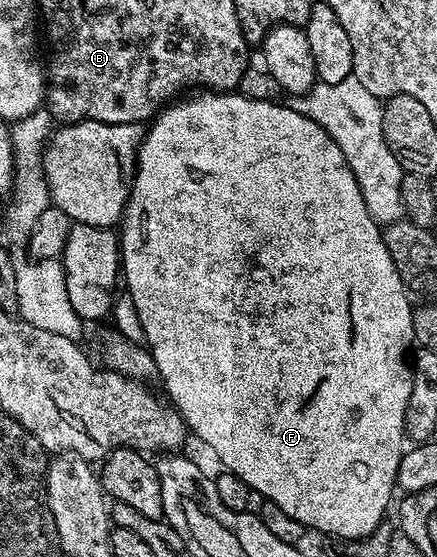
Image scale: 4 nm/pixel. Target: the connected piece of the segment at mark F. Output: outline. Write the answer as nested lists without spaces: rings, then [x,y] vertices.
[[[202,90],[202,91],[199,91],[199,92],[198,92],[198,93],[197,93],[197,94],[198,94],[198,95],[199,95],[199,96],[190,96],[190,97],[188,97],[188,98],[187,98],[187,100],[182,100],[182,99],[183,99],[183,98],[178,98],[178,99],[175,99],[175,100],[174,100],[174,101],[173,101],[173,103],[171,103],[171,104],[170,104],[170,105],[169,105],[169,106],[166,106],[166,107],[163,107],[163,108],[162,108],[162,109],[161,109],[161,111],[159,111],[159,113],[158,113],[158,115],[157,115],[157,116],[155,116],[155,117],[153,117],[153,120],[152,120],[152,123],[151,123],[151,124],[150,124],[150,125],[149,125],[149,127],[150,127],[150,126],[151,126],[151,128],[149,128],[149,127],[147,127],[147,128],[146,128],[146,129],[145,129],[145,132],[144,132],[144,135],[143,135],[143,138],[142,138],[142,144],[141,144],[141,145],[140,145],[140,146],[139,146],[139,147],[138,147],[138,158],[137,158],[137,161],[136,161],[136,163],[135,163],[135,165],[134,165],[134,178],[133,178],[133,180],[131,180],[131,181],[130,181],[130,197],[129,197],[129,198],[128,198],[128,200],[127,200],[127,202],[126,202],[126,209],[124,209],[124,210],[123,210],[123,211],[122,211],[122,218],[121,218],[121,221],[120,221],[120,272],[121,272],[121,275],[122,275],[122,276],[123,276],[123,277],[124,277],[124,284],[125,284],[125,280],[126,280],[126,292],[127,292],[127,294],[128,294],[128,295],[130,295],[130,304],[131,304],[131,306],[132,306],[132,307],[134,307],[134,316],[135,316],[135,318],[136,318],[136,319],[138,319],[138,324],[139,324],[139,326],[140,326],[140,327],[142,327],[142,332],[143,332],[143,334],[144,334],[144,335],[146,335],[146,340],[145,340],[145,339],[144,339],[144,344],[145,344],[145,347],[147,347],[147,348],[149,348],[149,350],[150,350],[150,353],[151,353],[151,354],[152,354],[152,358],[153,358],[153,359],[154,359],[154,361],[155,361],[155,362],[156,362],[156,366],[157,366],[157,367],[158,367],[158,380],[159,380],[159,381],[160,381],[160,384],[163,384],[163,386],[164,386],[164,387],[166,387],[166,392],[167,392],[167,393],[166,393],[166,392],[165,392],[165,395],[166,395],[166,396],[167,396],[167,397],[168,397],[168,400],[169,400],[169,403],[170,403],[170,404],[171,404],[171,405],[173,405],[173,407],[175,407],[175,408],[177,408],[177,410],[178,410],[178,412],[179,412],[179,413],[180,413],[180,415],[182,415],[182,421],[184,421],[184,422],[185,422],[185,423],[186,423],[186,427],[187,427],[187,429],[189,429],[189,431],[190,431],[190,432],[191,432],[191,433],[193,433],[193,435],[194,435],[194,432],[195,432],[195,434],[196,434],[196,435],[198,435],[198,436],[199,436],[199,438],[200,438],[200,439],[202,439],[202,440],[203,440],[203,442],[204,442],[204,443],[206,443],[206,444],[207,444],[207,446],[208,446],[208,447],[210,447],[210,448],[211,448],[211,450],[212,450],[212,451],[214,451],[214,456],[215,456],[215,458],[216,458],[216,459],[218,459],[218,460],[219,460],[219,462],[220,462],[220,463],[222,463],[222,465],[221,465],[221,467],[222,467],[222,468],[223,468],[223,469],[225,469],[225,471],[227,471],[227,472],[231,472],[231,473],[232,473],[232,474],[236,474],[236,478],[240,478],[240,479],[241,479],[241,480],[243,480],[243,481],[244,481],[244,483],[245,483],[245,484],[247,484],[247,485],[248,485],[248,486],[249,486],[249,488],[250,488],[250,490],[251,490],[251,493],[254,493],[254,494],[257,494],[257,495],[258,495],[258,492],[259,492],[259,494],[260,494],[260,495],[259,495],[259,497],[261,497],[261,499],[262,499],[262,500],[271,500],[271,501],[272,501],[272,503],[273,503],[273,504],[275,504],[275,505],[276,505],[276,506],[280,506],[280,510],[284,510],[284,514],[292,514],[292,518],[296,518],[296,519],[297,519],[297,520],[299,520],[299,522],[301,522],[301,523],[302,523],[302,524],[303,524],[303,525],[304,525],[304,526],[305,526],[305,527],[306,527],[306,529],[308,529],[308,530],[313,530],[313,531],[314,531],[314,528],[315,528],[315,530],[316,530],[316,531],[318,531],[318,532],[326,532],[326,533],[322,533],[322,534],[325,534],[325,535],[326,535],[326,536],[327,536],[327,537],[330,537],[330,538],[337,538],[337,539],[339,539],[339,540],[359,540],[359,539],[360,539],[360,538],[364,538],[364,537],[365,537],[365,536],[373,536],[373,535],[374,535],[374,532],[375,532],[375,531],[376,531],[376,529],[378,529],[378,528],[380,528],[380,527],[383,527],[383,524],[384,524],[384,521],[385,521],[385,520],[382,520],[382,519],[384,519],[384,518],[385,518],[385,516],[386,516],[386,507],[388,507],[388,506],[389,506],[389,504],[390,504],[390,495],[392,495],[392,494],[393,494],[393,492],[396,492],[396,481],[397,481],[397,478],[398,478],[398,471],[399,471],[399,470],[400,470],[400,458],[401,458],[401,457],[402,457],[402,454],[403,454],[403,451],[404,451],[404,437],[405,437],[405,434],[406,434],[406,431],[405,431],[405,430],[404,430],[404,410],[408,410],[408,398],[409,398],[409,396],[410,396],[410,395],[412,395],[412,378],[413,378],[413,377],[414,377],[414,369],[413,369],[413,367],[412,367],[412,364],[411,364],[411,361],[410,361],[410,360],[409,360],[409,359],[408,359],[408,357],[409,357],[409,356],[410,356],[410,355],[411,355],[411,352],[412,352],[412,349],[413,349],[413,348],[414,348],[414,347],[415,347],[415,344],[416,344],[416,341],[415,341],[415,338],[414,338],[414,308],[413,308],[413,307],[412,307],[412,303],[411,303],[411,304],[410,304],[410,300],[411,300],[411,297],[410,297],[410,296],[409,296],[409,295],[408,295],[408,293],[407,293],[407,291],[406,291],[406,287],[405,287],[405,286],[404,286],[404,282],[403,282],[403,281],[402,281],[402,279],[401,279],[401,278],[400,278],[400,274],[396,274],[396,266],[392,266],[392,254],[388,254],[388,246],[384,246],[384,242],[383,242],[383,241],[382,241],[382,228],[381,228],[381,227],[380,227],[380,225],[378,225],[378,223],[376,223],[376,222],[375,222],[375,221],[374,221],[374,219],[373,219],[373,218],[372,218],[372,214],[368,214],[368,206],[364,206],[364,194],[360,194],[360,186],[356,186],[356,174],[352,174],[352,170],[351,170],[351,169],[350,169],[350,167],[349,167],[349,166],[348,166],[348,162],[347,162],[347,161],[346,161],[346,159],[345,159],[345,158],[344,158],[344,154],[343,154],[343,153],[342,153],[342,151],[341,151],[341,150],[340,150],[340,146],[336,146],[336,142],[332,142],[332,138],[331,138],[331,137],[330,137],[330,136],[329,136],[329,134],[328,134],[328,133],[326,133],[326,131],[325,131],[325,130],[323,130],[323,128],[321,128],[321,126],[320,126],[320,125],[318,125],[318,124],[317,124],[317,123],[316,123],[316,122],[312,122],[312,118],[304,118],[304,114],[296,114],[296,110],[292,110],[292,109],[291,109],[291,108],[288,108],[288,107],[286,107],[286,105],[285,105],[285,103],[282,103],[282,102],[275,102],[275,101],[273,101],[273,100],[269,100],[269,101],[268,101],[268,102],[260,102],[260,101],[259,101],[259,100],[257,100],[257,99],[256,99],[256,98],[248,98],[248,97],[247,97],[247,96],[244,96],[244,95],[242,95],[242,93],[241,93],[241,92],[239,92],[239,91],[237,91],[237,90],[231,90],[231,91],[229,91],[229,92],[216,92],[216,91],[213,91],[213,90]]]

